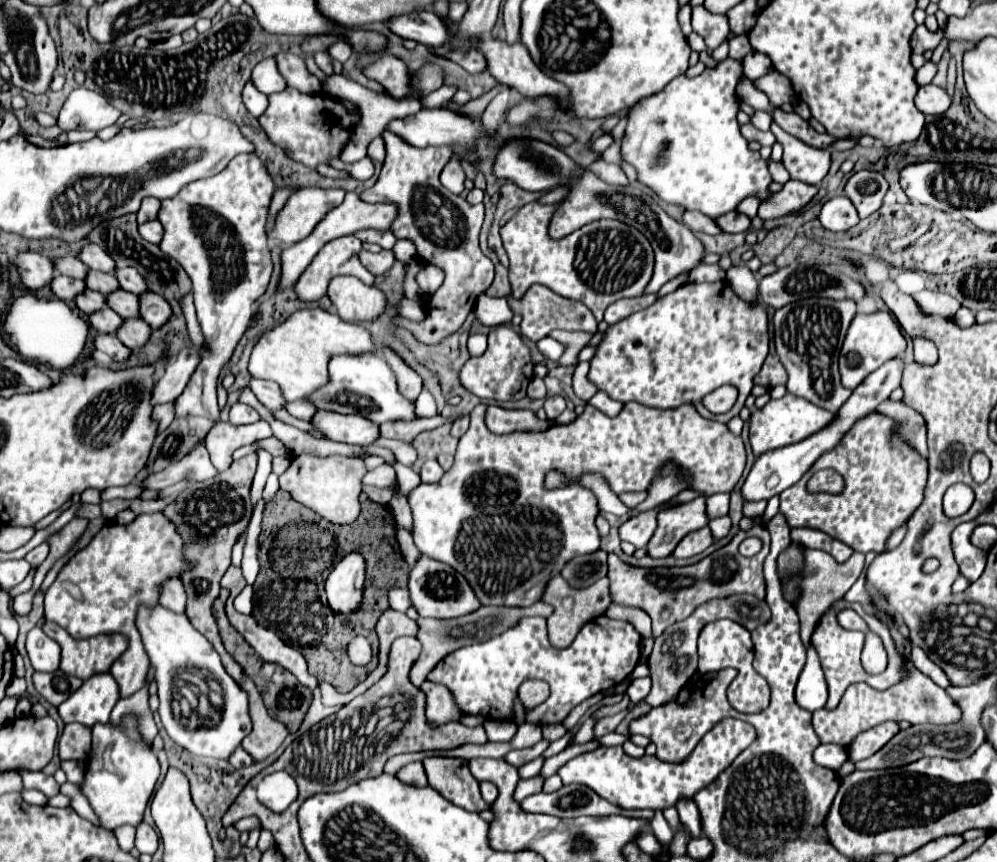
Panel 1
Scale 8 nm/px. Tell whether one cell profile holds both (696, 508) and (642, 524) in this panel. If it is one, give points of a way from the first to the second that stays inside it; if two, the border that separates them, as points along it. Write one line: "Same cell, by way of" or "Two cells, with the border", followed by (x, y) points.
Two cells, with the border (646, 548), (651, 537), (653, 537), (653, 533), (656, 531), (658, 514), (662, 510), (674, 507), (675, 504)

